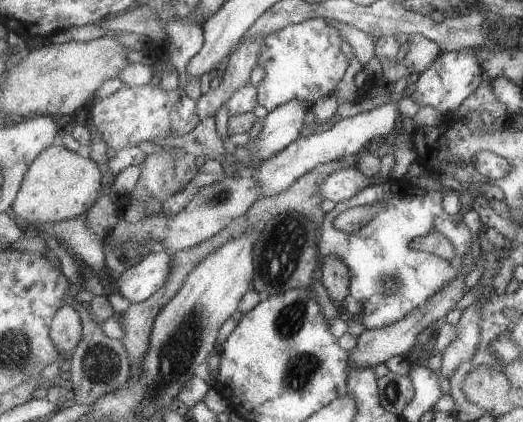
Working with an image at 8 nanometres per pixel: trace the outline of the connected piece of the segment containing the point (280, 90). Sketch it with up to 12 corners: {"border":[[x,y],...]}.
{"border":[[327,17],[270,33],[258,64],[269,112],[337,89],[345,37]]}

